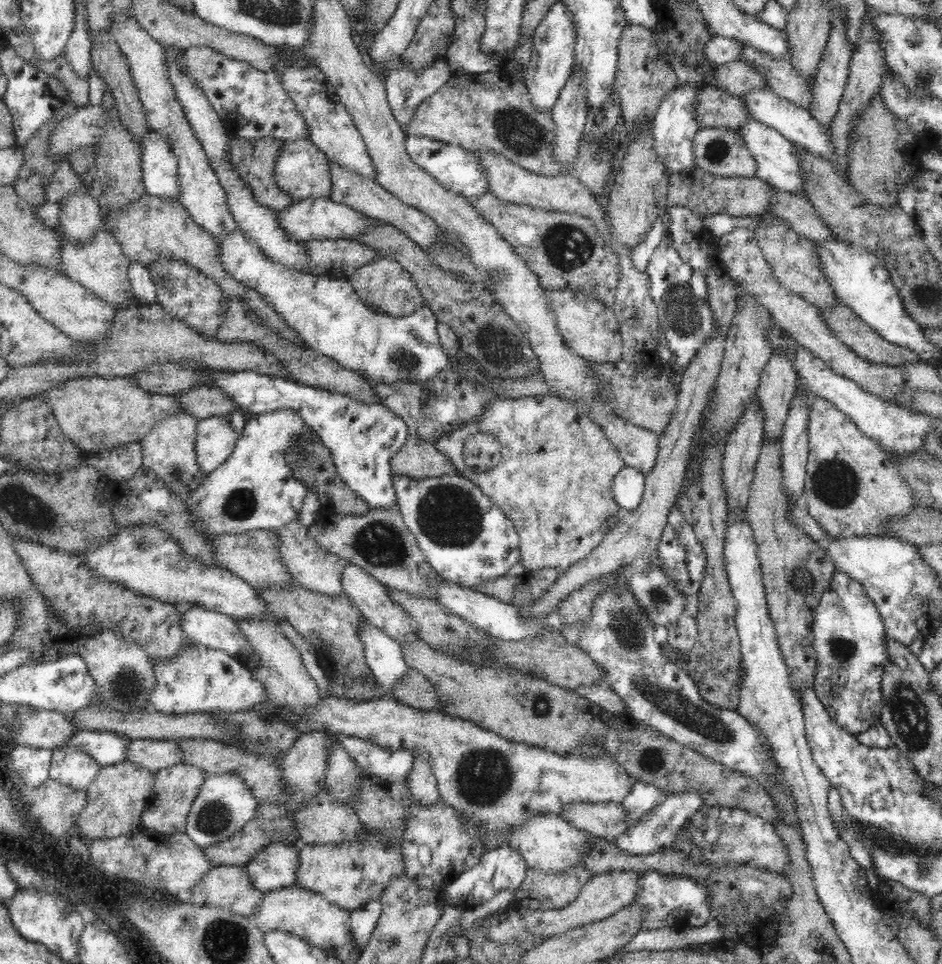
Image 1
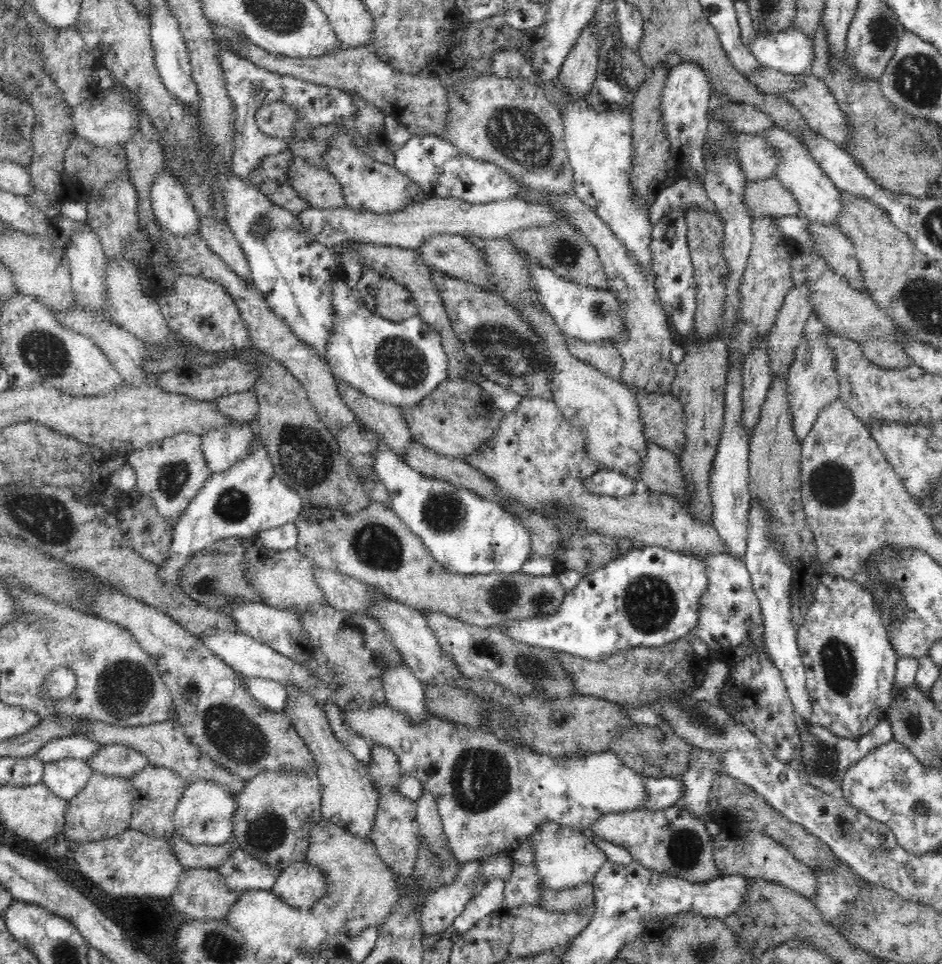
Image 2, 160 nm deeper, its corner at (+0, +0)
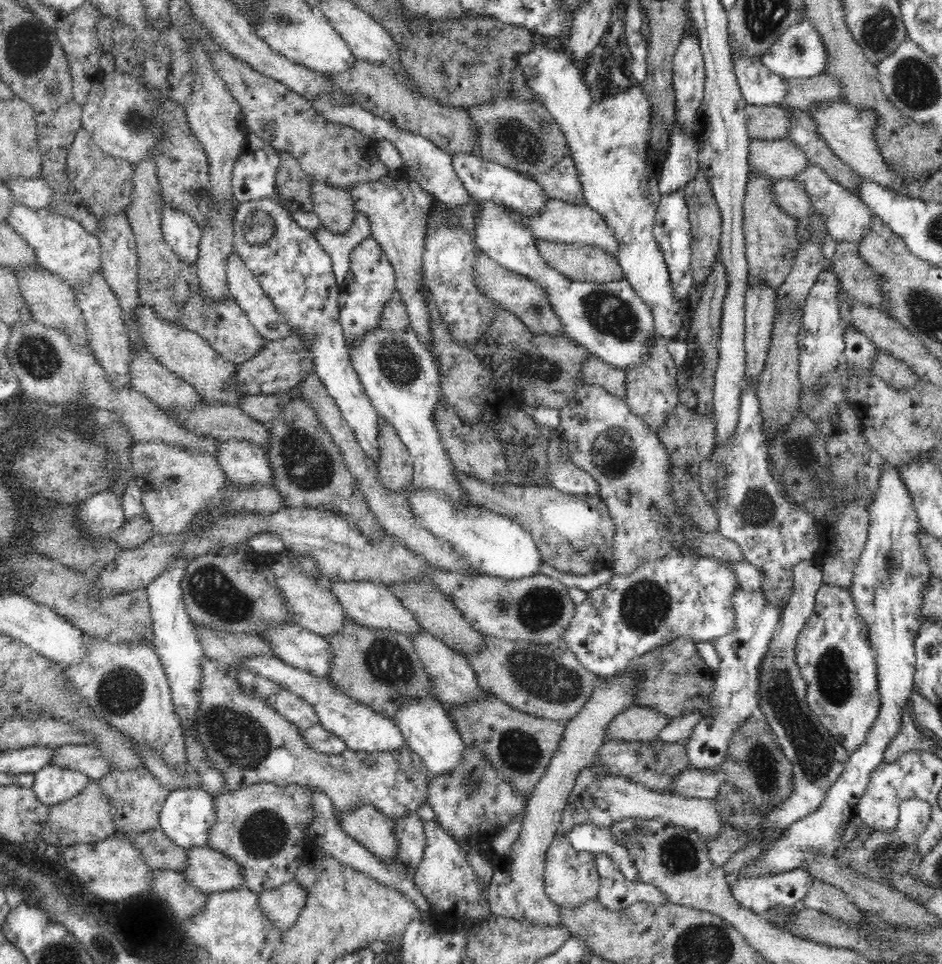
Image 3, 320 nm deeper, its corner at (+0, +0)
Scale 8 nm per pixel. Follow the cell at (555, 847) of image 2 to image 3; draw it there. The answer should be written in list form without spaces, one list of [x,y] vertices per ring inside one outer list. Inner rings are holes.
[[[558,832],[547,850],[544,882],[546,895],[560,907],[577,910],[591,901],[598,901],[600,881],[595,853],[578,852],[570,843],[570,839]]]

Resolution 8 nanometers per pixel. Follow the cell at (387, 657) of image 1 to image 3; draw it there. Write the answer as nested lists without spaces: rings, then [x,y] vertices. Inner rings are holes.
[[[408,698],[402,702],[394,721],[400,727],[406,744],[420,756],[432,777],[450,775],[463,760],[464,741],[454,725],[454,721],[450,719],[447,705],[440,700],[432,698],[430,700],[411,700]]]

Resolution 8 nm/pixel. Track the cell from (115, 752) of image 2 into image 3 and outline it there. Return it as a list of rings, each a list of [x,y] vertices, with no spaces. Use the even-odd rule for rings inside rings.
[[[67,744],[55,747],[55,753],[52,755],[52,760],[50,760],[50,765],[58,766],[76,772],[80,772],[88,776],[91,780],[98,781],[102,776],[110,774],[112,772],[112,767],[110,767],[110,761],[108,761],[108,756],[104,756],[95,745],[73,745]]]

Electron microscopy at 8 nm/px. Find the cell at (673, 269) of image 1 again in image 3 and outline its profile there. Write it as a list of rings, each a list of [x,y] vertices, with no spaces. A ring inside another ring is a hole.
[[[674,192],[661,195],[658,203],[657,214],[654,221],[653,235],[655,236],[664,260],[668,265],[670,281],[673,284],[674,295],[679,299],[688,298],[693,288],[693,271],[691,270],[691,252],[692,252],[692,235],[691,224],[689,221],[688,205],[683,192]]]

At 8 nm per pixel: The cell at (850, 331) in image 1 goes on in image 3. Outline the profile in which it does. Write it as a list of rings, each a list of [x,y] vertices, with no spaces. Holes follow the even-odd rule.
[[[885,351],[877,352],[873,373],[896,390],[912,390],[918,384],[919,376],[906,362],[898,360]]]

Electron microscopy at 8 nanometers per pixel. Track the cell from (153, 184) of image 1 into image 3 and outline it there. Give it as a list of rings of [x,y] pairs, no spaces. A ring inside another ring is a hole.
[[[162,206],[161,229],[173,254],[191,268],[197,262],[203,230],[187,214]]]

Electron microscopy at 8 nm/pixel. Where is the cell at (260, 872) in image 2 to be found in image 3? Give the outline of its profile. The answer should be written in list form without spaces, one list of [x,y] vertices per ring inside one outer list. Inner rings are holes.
[[[206,847],[187,849],[187,865],[182,873],[187,883],[204,893],[244,888],[245,876],[235,860]]]

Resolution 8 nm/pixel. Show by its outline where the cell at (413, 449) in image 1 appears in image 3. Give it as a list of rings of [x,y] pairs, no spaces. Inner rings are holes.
[[[454,472],[458,477],[458,483],[468,497],[471,504],[487,508],[496,514],[508,517],[516,524],[520,524],[527,530],[536,541],[539,551],[542,553],[542,561],[558,571],[570,574],[585,575],[597,573],[606,569],[613,569],[613,544],[616,525],[610,518],[606,502],[599,495],[580,496],[566,494],[554,489],[552,486],[526,485],[521,487],[510,482],[507,484],[494,484],[493,482],[482,482],[473,476],[463,472]]]

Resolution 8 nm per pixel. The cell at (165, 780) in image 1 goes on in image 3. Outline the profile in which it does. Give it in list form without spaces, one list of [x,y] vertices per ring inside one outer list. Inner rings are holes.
[[[146,768],[125,772],[112,771],[110,774],[102,776],[97,782],[112,805],[116,830],[124,834],[140,834],[160,828],[159,814],[172,791],[170,791],[170,787],[160,784],[160,781]]]

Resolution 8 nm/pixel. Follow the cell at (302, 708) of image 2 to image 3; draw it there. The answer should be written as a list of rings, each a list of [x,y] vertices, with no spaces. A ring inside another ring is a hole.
[[[363,805],[352,812],[336,812],[336,815],[345,834],[366,847],[378,860],[386,864],[398,859],[393,818],[372,805]]]

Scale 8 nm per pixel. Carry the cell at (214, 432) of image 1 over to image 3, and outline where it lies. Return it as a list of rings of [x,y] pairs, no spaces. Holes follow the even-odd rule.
[[[248,440],[220,441],[216,458],[228,480],[236,486],[274,485],[266,450]]]

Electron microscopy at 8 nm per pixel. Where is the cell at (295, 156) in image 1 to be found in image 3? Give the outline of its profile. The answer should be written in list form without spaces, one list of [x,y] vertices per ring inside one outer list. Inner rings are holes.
[[[317,180],[310,184],[313,211],[320,218],[320,226],[334,234],[344,234],[354,224],[356,209],[346,188],[326,186]]]

